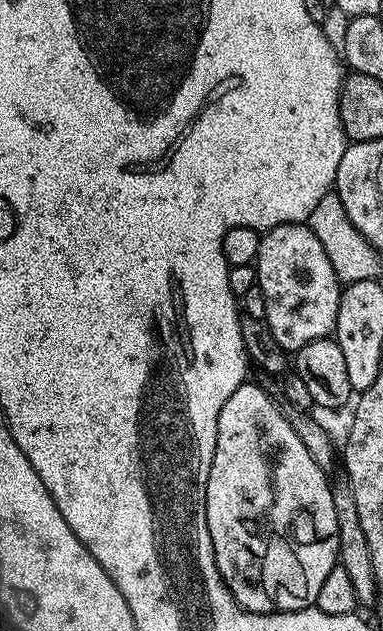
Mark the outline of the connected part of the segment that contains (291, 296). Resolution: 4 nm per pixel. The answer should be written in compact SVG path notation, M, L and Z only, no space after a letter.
M285 224L267 231L260 239L258 256L254 265L256 285L260 287L264 297L263 320L284 352L300 350L314 340L329 337L335 331L342 283L336 278L330 257L309 225Z

